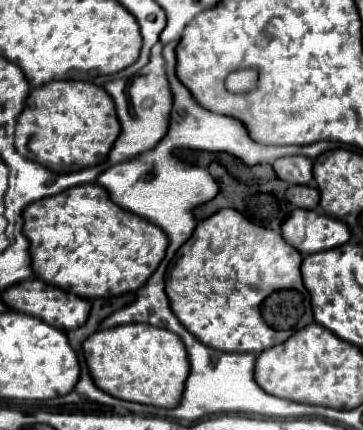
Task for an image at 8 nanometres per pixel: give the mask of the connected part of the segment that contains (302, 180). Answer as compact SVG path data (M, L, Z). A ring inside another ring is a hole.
M285 156L273 162L277 178L289 184L309 184L313 180L313 162L307 156Z

